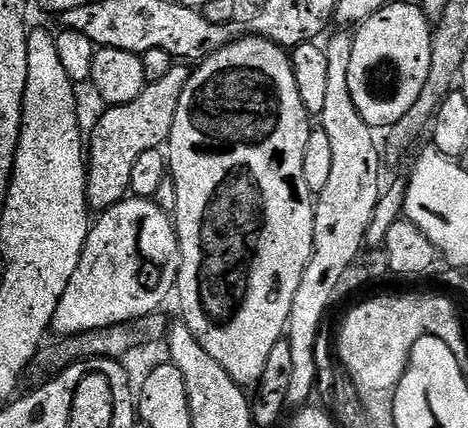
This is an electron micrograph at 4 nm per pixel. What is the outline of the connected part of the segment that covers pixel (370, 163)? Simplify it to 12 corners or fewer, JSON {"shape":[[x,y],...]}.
{"shape":[[354,37],[324,44],[332,174],[284,337],[286,402],[319,387],[316,342],[384,191],[379,137],[348,91]]}

